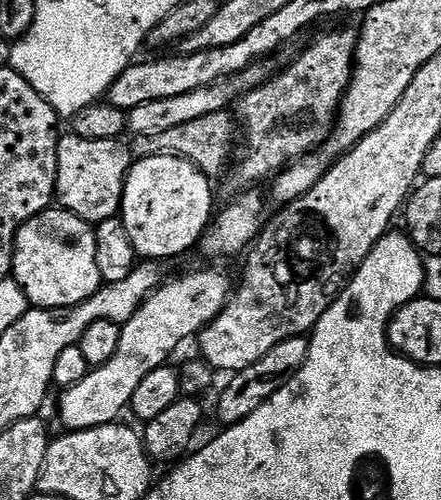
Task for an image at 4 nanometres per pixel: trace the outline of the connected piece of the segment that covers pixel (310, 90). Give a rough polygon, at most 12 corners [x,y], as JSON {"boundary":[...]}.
{"boundary":[[358,34],[324,35],[236,101],[251,188],[325,144]]}

